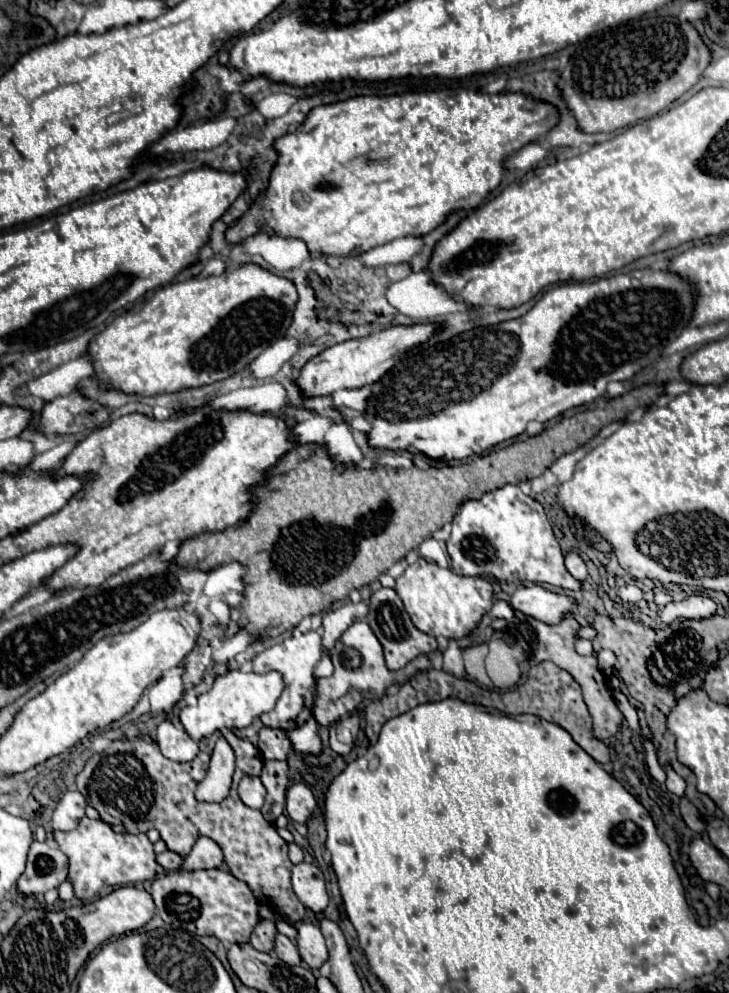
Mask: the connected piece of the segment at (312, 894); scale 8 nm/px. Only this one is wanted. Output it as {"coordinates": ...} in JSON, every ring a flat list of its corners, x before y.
{"coordinates":[[300,862,292,868,292,888,300,902,312,912,322,912,328,906,324,874,310,862]]}

